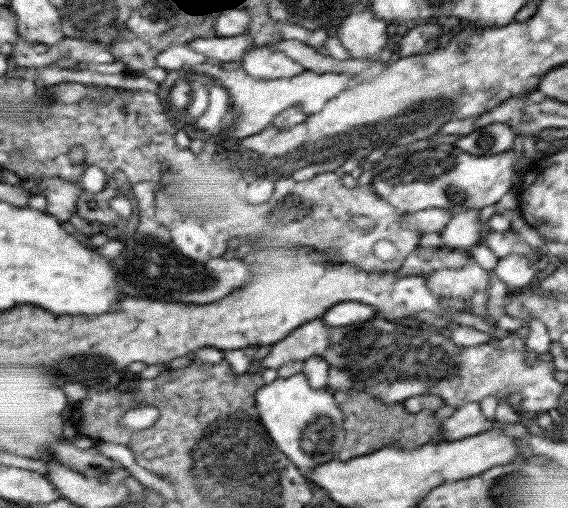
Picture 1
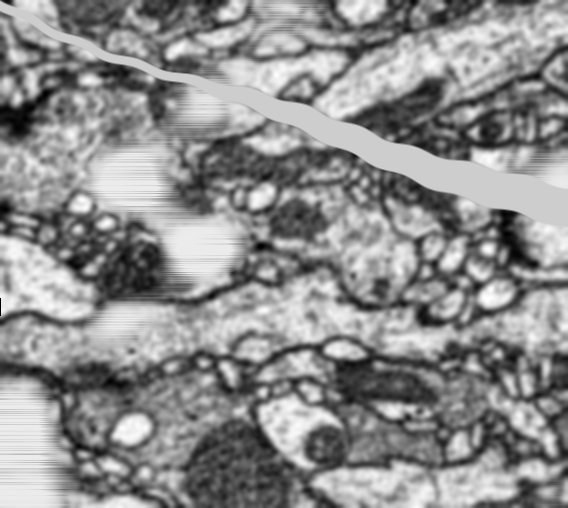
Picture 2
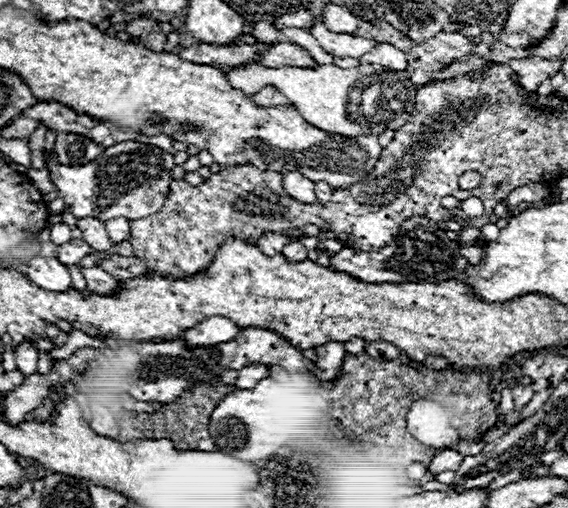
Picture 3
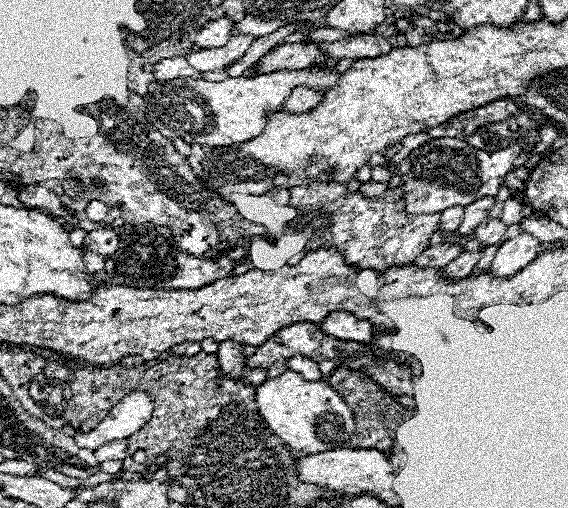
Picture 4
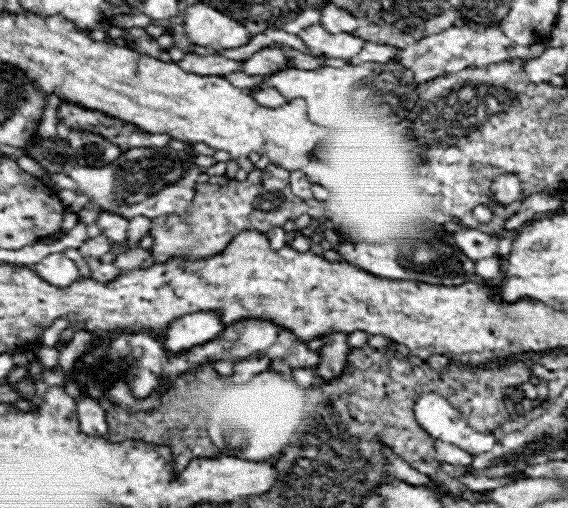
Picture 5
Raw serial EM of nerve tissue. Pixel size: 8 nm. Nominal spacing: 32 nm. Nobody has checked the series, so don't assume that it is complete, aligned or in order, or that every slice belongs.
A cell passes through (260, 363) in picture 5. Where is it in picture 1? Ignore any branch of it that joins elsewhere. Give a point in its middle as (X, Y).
(317, 372)

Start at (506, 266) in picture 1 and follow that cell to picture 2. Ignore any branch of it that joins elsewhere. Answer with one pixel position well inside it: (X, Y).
(497, 295)

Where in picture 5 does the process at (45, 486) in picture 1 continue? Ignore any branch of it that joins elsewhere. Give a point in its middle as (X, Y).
(526, 494)

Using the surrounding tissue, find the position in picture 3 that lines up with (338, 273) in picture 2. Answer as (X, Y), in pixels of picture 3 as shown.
(218, 247)

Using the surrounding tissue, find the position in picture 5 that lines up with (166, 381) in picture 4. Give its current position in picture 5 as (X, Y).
(402, 382)

